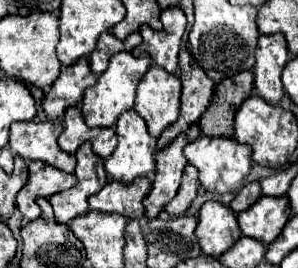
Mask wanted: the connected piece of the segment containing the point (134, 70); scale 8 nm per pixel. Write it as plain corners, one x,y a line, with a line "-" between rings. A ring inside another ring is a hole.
120,52
116,54
112,60
110,60
110,66
106,68
106,72
98,78
98,82
88,88
84,92
84,98
82,98
82,104
80,104
80,110
82,110
82,116
86,120
86,124
92,128
108,128
108,126
114,126
118,116
126,110
130,110
134,106
134,96
136,96
136,86
138,82
142,80
142,76
146,74
146,70
150,68
152,60
148,54
140,54
140,56
132,56
130,52

